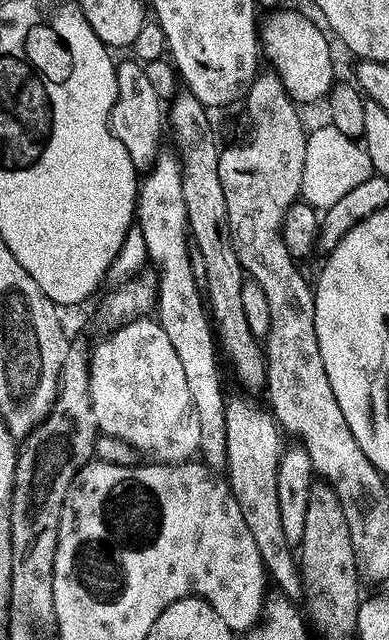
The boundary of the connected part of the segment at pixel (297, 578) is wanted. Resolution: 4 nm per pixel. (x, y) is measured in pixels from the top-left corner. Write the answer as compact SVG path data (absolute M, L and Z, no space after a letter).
M247 395L243 397L230 396L226 400L224 417L227 426L227 457L225 473L227 482L232 489L232 495L239 503L243 519L251 535L255 538L255 545L259 548L260 556L263 557L266 574L270 580L278 585L278 592L285 595L292 603L302 604L305 599L305 584L302 581L300 566L295 556L293 545L287 541L283 530L283 521L280 518L279 491L278 491L278 465L281 464L281 455L285 448L282 441L283 433L276 419L262 405L255 403Z

